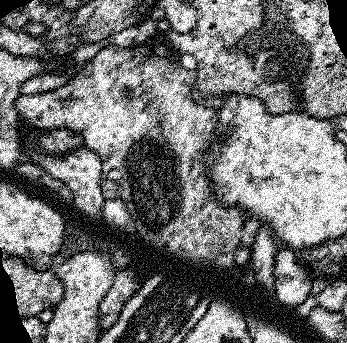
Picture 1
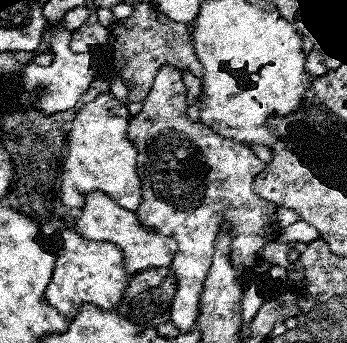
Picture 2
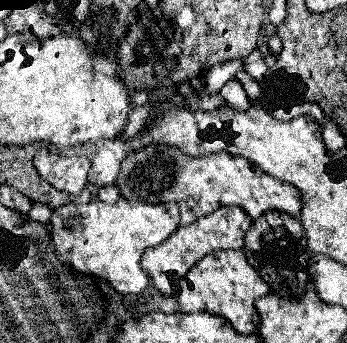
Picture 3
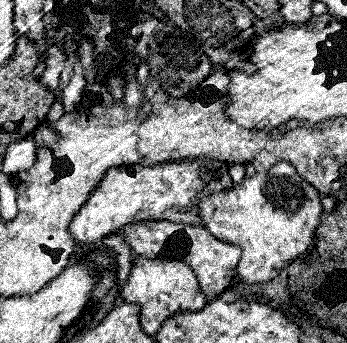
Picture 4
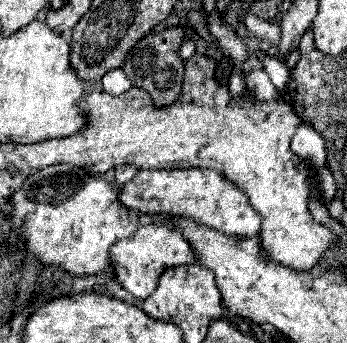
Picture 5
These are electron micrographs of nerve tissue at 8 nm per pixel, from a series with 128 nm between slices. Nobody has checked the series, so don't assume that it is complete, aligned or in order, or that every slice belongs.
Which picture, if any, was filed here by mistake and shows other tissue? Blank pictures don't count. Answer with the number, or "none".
none

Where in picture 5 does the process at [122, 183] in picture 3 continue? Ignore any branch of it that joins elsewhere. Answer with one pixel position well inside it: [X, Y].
[200, 194]

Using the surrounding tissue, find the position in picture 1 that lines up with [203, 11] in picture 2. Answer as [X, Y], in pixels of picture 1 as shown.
[305, 271]

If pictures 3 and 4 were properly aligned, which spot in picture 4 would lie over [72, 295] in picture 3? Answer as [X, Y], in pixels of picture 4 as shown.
[300, 276]

